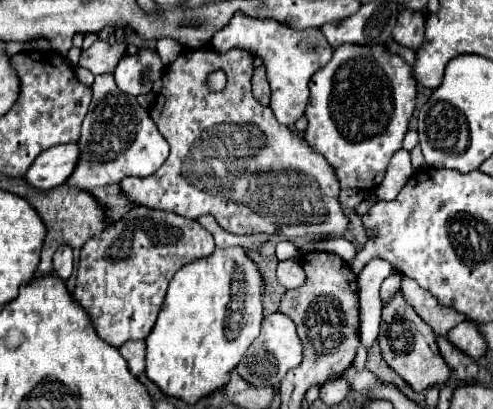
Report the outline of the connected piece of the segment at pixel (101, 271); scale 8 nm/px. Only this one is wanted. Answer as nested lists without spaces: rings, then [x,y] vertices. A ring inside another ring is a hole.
[[[143,205],[135,207],[83,245],[73,299],[85,309],[97,335],[109,345],[121,347],[125,341],[145,339],[157,321],[171,277],[183,265],[213,251],[213,235],[195,219]]]

